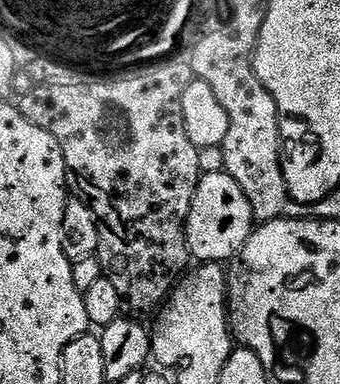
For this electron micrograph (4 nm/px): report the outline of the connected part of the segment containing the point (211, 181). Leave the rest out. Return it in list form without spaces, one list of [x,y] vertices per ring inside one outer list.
[[[224,171],[203,173],[199,177],[196,195],[186,220],[186,246],[190,249],[191,258],[202,263],[229,262],[242,250],[255,225],[248,195],[240,191],[240,183],[236,183],[236,179]]]

